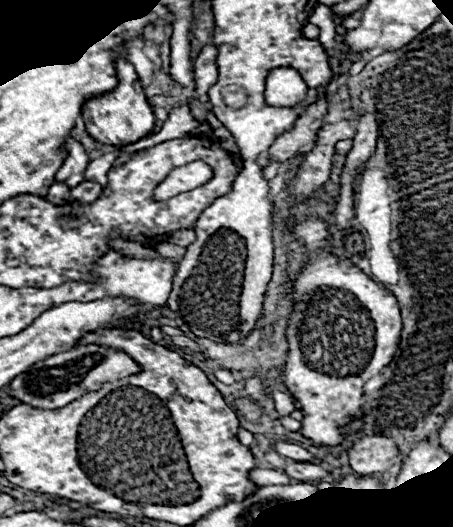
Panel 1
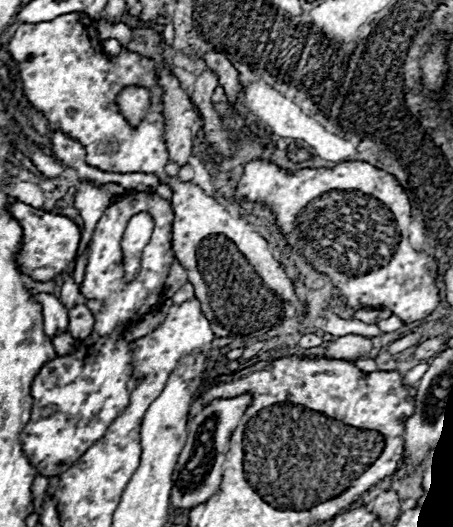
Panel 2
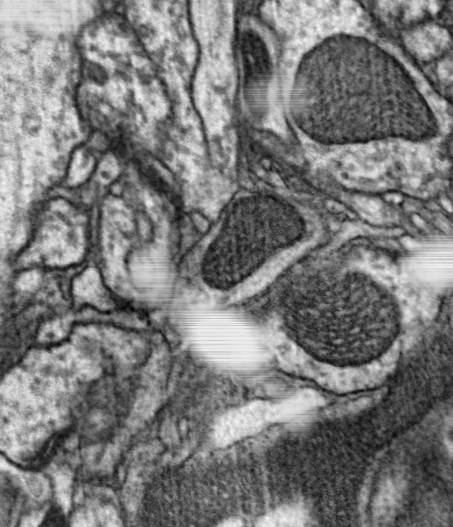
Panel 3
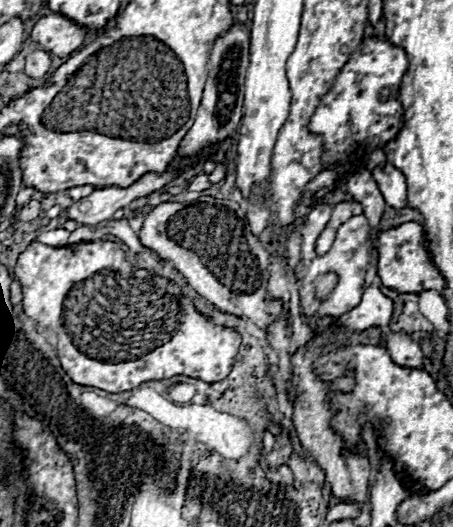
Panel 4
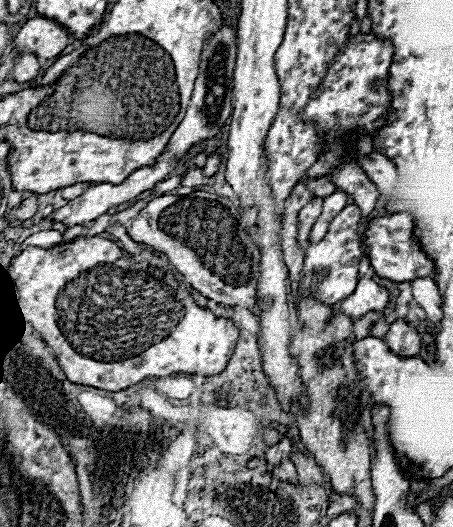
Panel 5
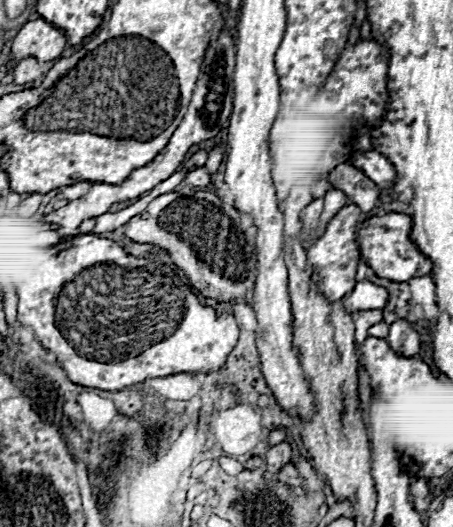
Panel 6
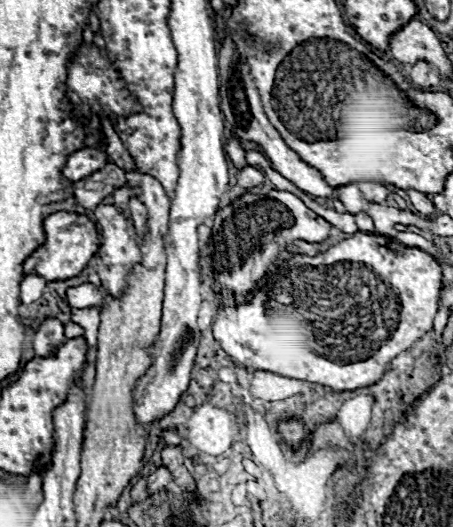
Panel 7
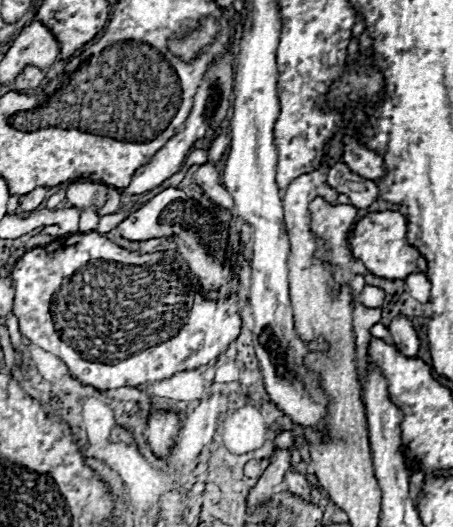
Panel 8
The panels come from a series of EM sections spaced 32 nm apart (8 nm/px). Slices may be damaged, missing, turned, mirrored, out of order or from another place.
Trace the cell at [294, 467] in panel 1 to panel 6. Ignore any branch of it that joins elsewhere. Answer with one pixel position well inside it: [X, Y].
[27, 208]

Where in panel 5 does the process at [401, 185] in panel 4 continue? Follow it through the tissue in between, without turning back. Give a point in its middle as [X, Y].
[383, 173]

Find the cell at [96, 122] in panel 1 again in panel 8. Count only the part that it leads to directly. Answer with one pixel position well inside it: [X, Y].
[379, 240]

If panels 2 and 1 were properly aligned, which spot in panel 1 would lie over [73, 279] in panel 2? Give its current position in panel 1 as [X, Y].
[112, 159]

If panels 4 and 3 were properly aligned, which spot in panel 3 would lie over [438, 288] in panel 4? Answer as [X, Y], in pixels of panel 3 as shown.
[27, 261]

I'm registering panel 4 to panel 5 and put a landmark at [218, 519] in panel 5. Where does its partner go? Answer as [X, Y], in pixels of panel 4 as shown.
[216, 524]

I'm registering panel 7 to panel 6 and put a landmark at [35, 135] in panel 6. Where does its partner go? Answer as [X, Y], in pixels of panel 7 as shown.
[417, 135]

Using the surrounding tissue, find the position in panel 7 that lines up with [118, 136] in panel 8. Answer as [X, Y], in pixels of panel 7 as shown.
[334, 136]

